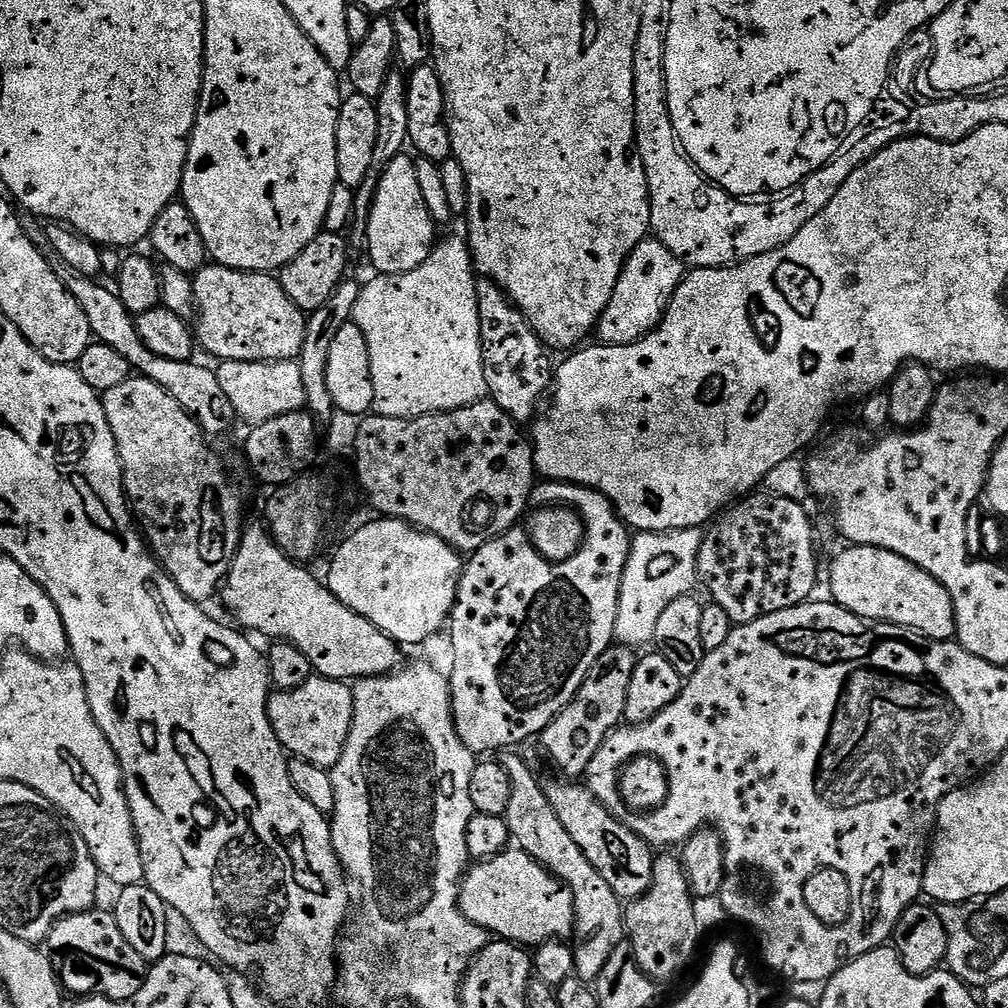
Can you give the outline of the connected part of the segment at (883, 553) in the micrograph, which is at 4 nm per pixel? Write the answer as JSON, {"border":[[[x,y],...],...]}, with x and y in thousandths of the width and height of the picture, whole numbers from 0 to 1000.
{"border":[[[856,542],[838,543],[838,548],[825,560],[825,568],[821,571],[821,579],[825,582],[824,594],[834,603],[843,605],[856,615],[867,615],[875,619],[890,619],[896,623],[904,623],[914,627],[924,635],[944,635],[948,630],[948,606],[944,600],[942,589],[919,565],[907,562],[907,558],[899,558],[891,550],[874,544]]]}

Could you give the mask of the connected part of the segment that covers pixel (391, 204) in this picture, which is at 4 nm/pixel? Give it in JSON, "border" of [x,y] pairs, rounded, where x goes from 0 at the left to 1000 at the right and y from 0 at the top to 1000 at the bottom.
{"border":[[[398,153],[383,165],[375,181],[375,188],[369,197],[369,207],[365,213],[363,243],[365,254],[373,265],[374,271],[390,274],[403,272],[428,252],[435,241],[435,223],[430,218],[427,208],[423,208],[423,196],[419,196],[419,188],[415,186],[415,169],[413,159]]]}

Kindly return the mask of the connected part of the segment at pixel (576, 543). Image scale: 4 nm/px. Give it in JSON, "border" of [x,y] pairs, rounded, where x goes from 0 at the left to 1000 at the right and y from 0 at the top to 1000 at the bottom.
{"border":[[[533,479],[532,483],[528,485],[528,492],[524,495],[524,503],[525,505],[516,519],[511,520],[494,534],[482,538],[482,542],[478,542],[463,553],[460,570],[457,571],[454,581],[452,600],[448,603],[446,612],[446,624],[448,623],[448,667],[446,666],[448,715],[452,718],[454,732],[458,732],[458,736],[469,748],[492,748],[497,744],[516,740],[512,738],[526,733],[527,730],[528,733],[535,731],[542,719],[571,691],[577,677],[585,669],[589,657],[593,657],[595,650],[608,638],[611,629],[617,569],[621,565],[621,558],[628,537],[623,521],[616,516],[611,505],[597,489],[589,487],[588,484],[579,484],[576,480]]]}

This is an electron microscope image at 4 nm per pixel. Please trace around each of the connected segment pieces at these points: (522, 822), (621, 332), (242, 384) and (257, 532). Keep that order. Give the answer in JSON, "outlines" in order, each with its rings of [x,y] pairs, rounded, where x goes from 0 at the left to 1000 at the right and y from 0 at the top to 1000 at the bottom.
{"outlines":[[[[501,745],[494,754],[495,758],[502,764],[502,768],[506,768],[506,800],[502,804],[500,813],[504,814],[504,822],[511,840],[516,841],[522,847],[526,847],[526,851],[530,851],[538,860],[551,867],[566,883],[571,900],[571,919],[569,922],[570,967],[580,974],[590,973],[596,962],[601,958],[601,954],[605,954],[605,946],[609,946],[611,939],[620,932],[620,898],[611,890],[609,883],[605,883],[601,871],[597,871],[597,867],[593,867],[593,863],[589,863],[589,859],[585,859],[585,851],[581,851],[581,847],[577,847],[577,843],[573,843],[573,835],[569,835],[569,831],[565,831],[565,826],[558,820],[558,814],[554,813],[554,808],[550,808],[550,804],[546,800],[546,792],[542,792],[540,787],[538,774],[535,774],[528,767],[527,760],[512,746],[515,745]]],[[[640,236],[623,253],[609,293],[595,313],[594,336],[604,341],[627,341],[637,337],[655,321],[669,288],[679,279],[681,263],[656,238]]],[[[223,357],[217,364],[213,366],[216,379],[220,379],[220,387],[224,390],[224,395],[228,395],[228,403],[232,403],[235,414],[239,418],[243,417],[246,423],[268,419],[268,415],[297,409],[303,404],[304,387],[300,383],[300,367],[294,357],[277,357],[276,359],[232,359],[231,357]]],[[[247,519],[238,533],[230,564],[222,572],[220,580],[222,599],[230,606],[231,613],[235,615],[233,618],[247,628],[259,627],[260,630],[267,631],[267,636],[291,639],[296,645],[300,645],[300,649],[304,649],[313,670],[328,675],[352,677],[368,671],[384,671],[385,668],[394,666],[399,659],[398,640],[375,625],[375,621],[359,613],[359,609],[347,605],[347,601],[339,598],[318,572],[316,575],[312,568],[305,567],[302,563],[305,563],[301,559],[289,556],[274,541],[270,529],[261,519]]]]}

